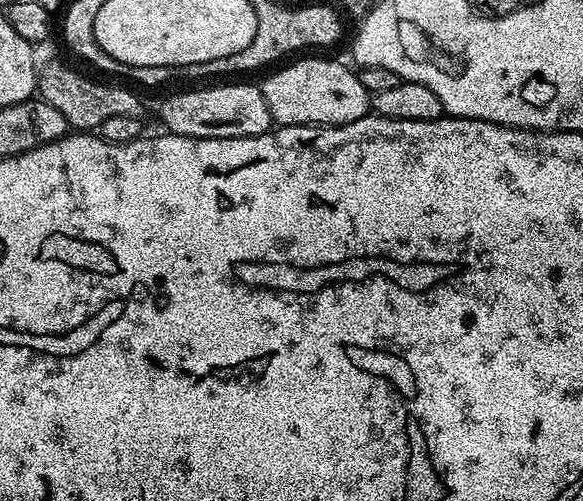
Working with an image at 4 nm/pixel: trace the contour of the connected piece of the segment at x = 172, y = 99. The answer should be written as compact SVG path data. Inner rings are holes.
M234 80L231 86L208 86L212 84L206 84L202 87L203 90L182 90L179 94L170 94L162 102L162 122L167 131L171 134L179 134L180 136L188 136L189 138L247 138L248 136L256 136L257 134L264 134L267 130L271 129L272 119L270 116L270 109L268 104L264 100L262 95L261 85L254 84L254 86L249 86L246 82L240 82L244 80Z

